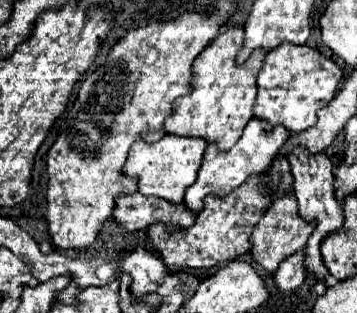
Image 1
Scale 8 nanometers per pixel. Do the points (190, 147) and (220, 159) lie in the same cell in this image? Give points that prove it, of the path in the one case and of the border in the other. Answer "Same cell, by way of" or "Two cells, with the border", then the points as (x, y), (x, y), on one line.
Two cells, with the border (184, 201), (187, 188), (195, 183), (197, 174), (203, 165), (208, 143)

